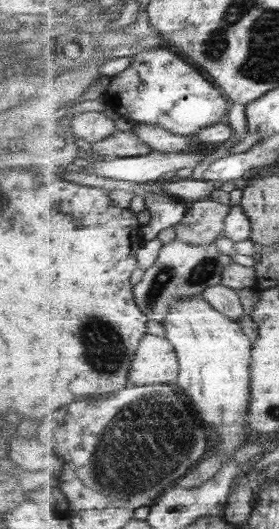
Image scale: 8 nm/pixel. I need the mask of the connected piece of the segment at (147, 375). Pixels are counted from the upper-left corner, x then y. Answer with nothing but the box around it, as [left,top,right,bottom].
[129,335,180,386]

